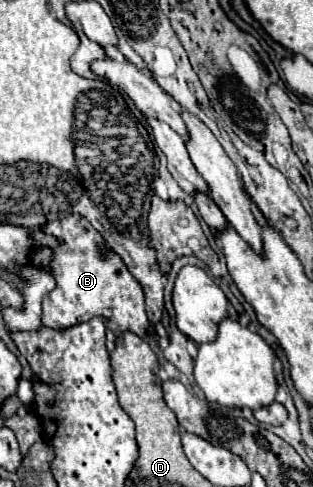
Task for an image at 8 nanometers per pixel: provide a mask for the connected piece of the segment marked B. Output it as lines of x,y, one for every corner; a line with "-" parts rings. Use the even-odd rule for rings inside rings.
69,215
65,219
45,223
41,231
63,241
63,245
55,249
55,257
51,261
51,273
57,279
57,289
43,299
43,325
51,329
69,329
93,317
107,317
115,335
133,331
135,335
145,337
149,319
145,313
143,289
117,253
109,253
105,259
101,257
99,243
103,237
97,229
83,215

